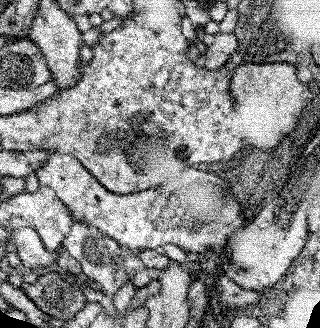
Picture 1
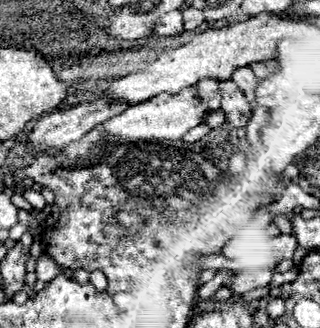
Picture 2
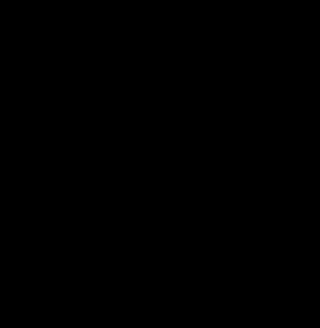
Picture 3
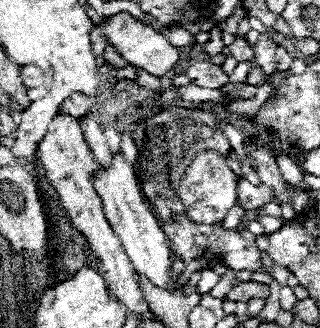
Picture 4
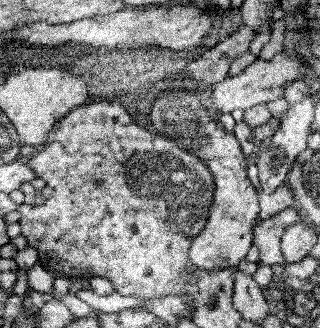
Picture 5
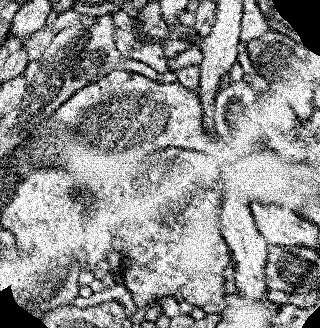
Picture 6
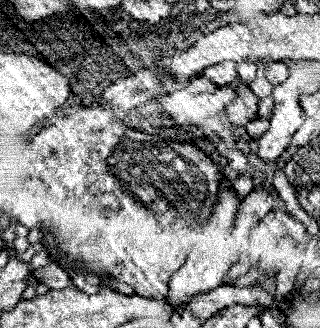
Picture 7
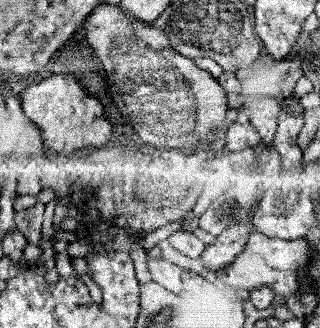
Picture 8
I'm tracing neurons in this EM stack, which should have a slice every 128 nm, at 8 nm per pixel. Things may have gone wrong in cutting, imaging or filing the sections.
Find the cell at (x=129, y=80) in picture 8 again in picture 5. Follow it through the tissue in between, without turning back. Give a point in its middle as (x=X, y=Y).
(x=227, y=239)

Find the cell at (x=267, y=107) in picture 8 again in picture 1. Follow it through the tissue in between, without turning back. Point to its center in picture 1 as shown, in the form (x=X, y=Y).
(x=142, y=277)

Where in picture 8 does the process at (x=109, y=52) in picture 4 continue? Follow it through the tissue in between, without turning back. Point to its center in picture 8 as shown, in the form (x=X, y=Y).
(x=240, y=137)

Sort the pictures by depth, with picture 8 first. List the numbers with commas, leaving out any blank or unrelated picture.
8, 6, 1, 5, 7, 2, 4

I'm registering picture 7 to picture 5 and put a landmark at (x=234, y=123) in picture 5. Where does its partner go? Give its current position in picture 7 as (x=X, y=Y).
(x=225, y=122)

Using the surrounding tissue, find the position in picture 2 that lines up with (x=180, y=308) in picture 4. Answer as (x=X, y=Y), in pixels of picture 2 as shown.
(x=11, y=183)

